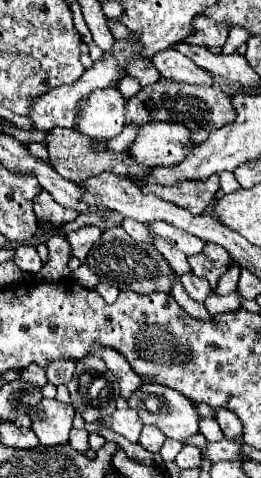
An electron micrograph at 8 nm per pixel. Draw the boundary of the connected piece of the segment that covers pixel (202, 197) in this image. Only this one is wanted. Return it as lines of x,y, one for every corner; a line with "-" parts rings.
214,175
214,177
208,177
206,181
178,181
178,185
144,185
142,189
178,207
188,209
194,215
200,215
216,199
220,191
220,181
218,181
218,175

